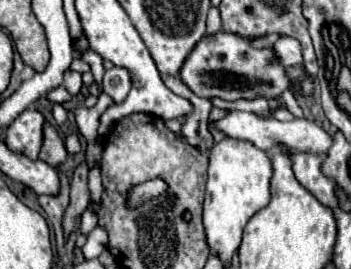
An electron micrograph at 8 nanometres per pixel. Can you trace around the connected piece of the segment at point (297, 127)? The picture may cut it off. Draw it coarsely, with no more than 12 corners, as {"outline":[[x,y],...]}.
{"outline":[[228,110],[212,126],[260,150],[328,152],[332,136],[306,118],[280,122]]}

